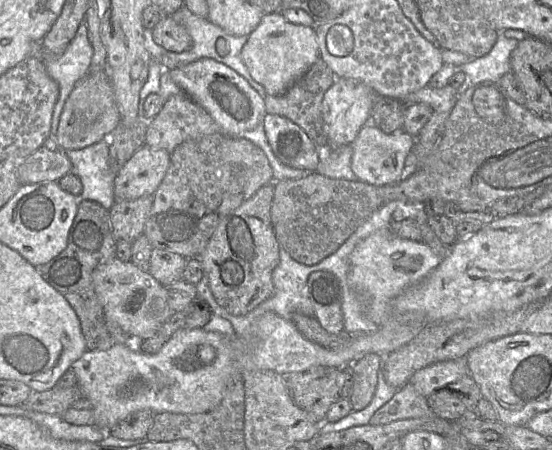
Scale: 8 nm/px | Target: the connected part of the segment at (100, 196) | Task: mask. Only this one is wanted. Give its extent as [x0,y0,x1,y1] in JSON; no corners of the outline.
[64,139,116,210]

